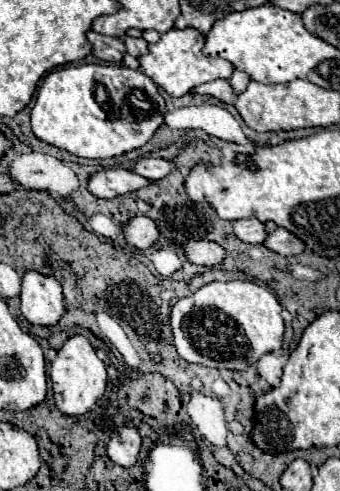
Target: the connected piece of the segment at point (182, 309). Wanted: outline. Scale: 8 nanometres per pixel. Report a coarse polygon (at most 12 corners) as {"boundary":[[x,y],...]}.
{"boundary":[[211,282],[171,310],[181,358],[245,370],[279,350],[275,294]]}

